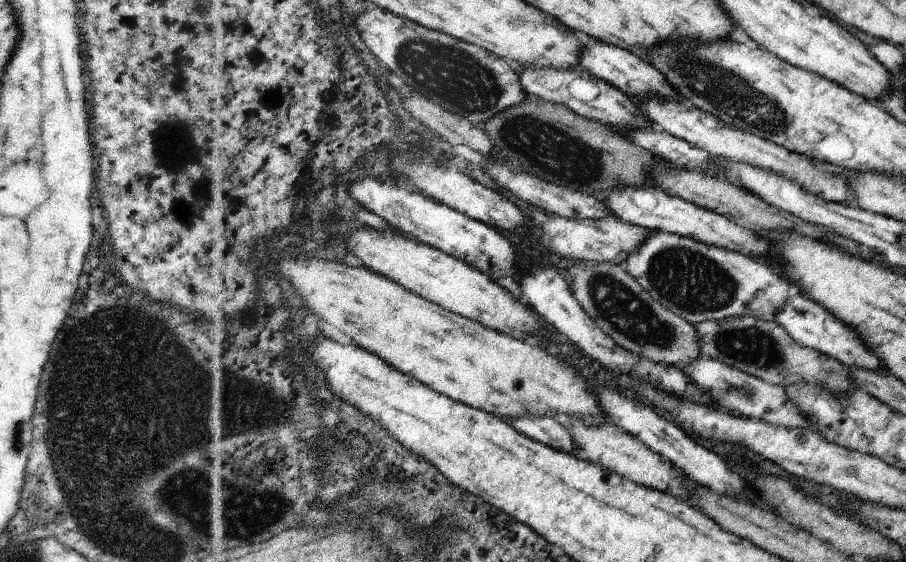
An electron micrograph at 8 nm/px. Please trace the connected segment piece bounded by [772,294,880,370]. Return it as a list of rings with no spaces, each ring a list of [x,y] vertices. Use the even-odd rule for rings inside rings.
[[[796,294],[794,298],[790,296],[788,302],[784,304],[784,308],[780,308],[780,312],[776,312],[776,316],[773,316],[772,319],[786,329],[798,344],[814,348],[818,352],[826,354],[826,356],[838,359],[848,368],[856,367],[862,368],[862,370],[876,370],[878,364],[880,364],[876,354],[872,354],[870,350],[864,348],[864,344],[860,342],[856,332],[852,332],[852,328],[848,328],[846,324],[836,320],[830,312],[826,312],[822,306],[814,304],[812,300],[804,298],[802,294]]]

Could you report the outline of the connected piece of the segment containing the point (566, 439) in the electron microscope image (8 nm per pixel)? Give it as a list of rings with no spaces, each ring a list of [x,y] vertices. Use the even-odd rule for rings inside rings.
[[[550,416],[512,418],[510,424],[518,432],[524,432],[526,436],[532,436],[532,440],[540,441],[540,444],[546,444],[546,446],[560,450],[560,452],[574,452],[574,456],[579,455],[569,429],[564,428],[562,423],[555,418],[550,418]]]

